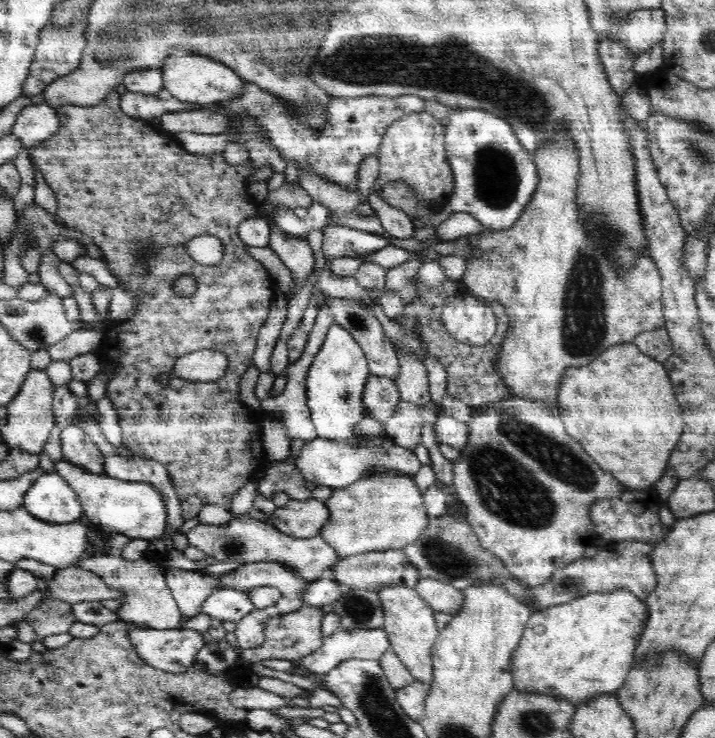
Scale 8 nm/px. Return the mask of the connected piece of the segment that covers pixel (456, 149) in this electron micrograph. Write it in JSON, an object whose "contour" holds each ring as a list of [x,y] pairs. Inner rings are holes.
{"contour":[[[457,107],[450,113],[444,121],[444,142],[455,188],[450,203],[432,223],[440,224],[455,212],[467,212],[492,232],[510,229],[534,196],[540,180],[533,158],[506,120],[475,108]]]}

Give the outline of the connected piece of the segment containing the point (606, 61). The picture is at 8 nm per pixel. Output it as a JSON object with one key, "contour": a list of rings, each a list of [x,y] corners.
{"contour":[[[601,39],[597,49],[609,83],[621,99],[624,92],[636,83],[639,75],[634,71],[637,56],[626,45],[618,43],[616,39]]]}

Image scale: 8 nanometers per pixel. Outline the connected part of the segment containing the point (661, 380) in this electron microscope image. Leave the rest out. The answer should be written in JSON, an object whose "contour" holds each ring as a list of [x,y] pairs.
{"contour":[[[624,342],[604,350],[588,366],[566,367],[557,392],[560,418],[566,432],[588,455],[631,492],[652,489],[666,470],[668,459],[678,444],[684,428],[682,407],[662,362],[645,354],[633,343]]]}

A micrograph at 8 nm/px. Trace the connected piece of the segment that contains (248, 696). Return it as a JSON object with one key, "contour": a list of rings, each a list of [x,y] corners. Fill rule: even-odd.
{"contour":[[[238,687],[230,693],[229,702],[235,708],[244,708],[245,710],[265,709],[272,711],[278,708],[290,707],[291,699],[276,694],[268,689],[256,687]]]}

